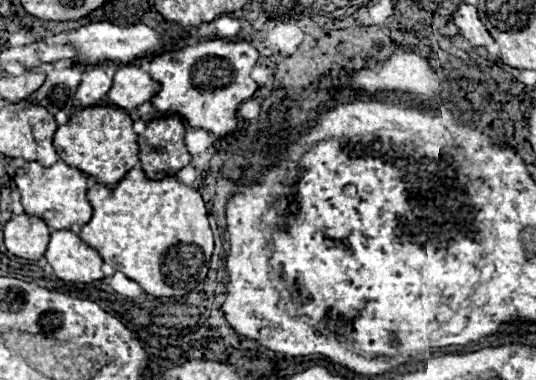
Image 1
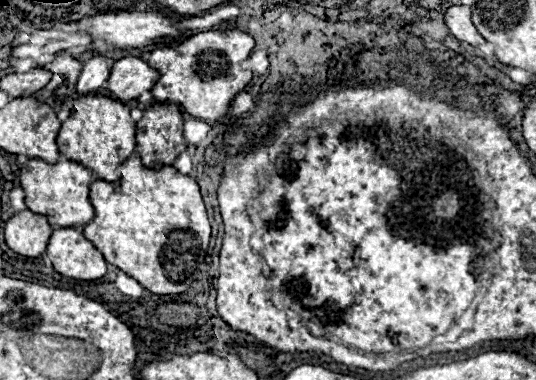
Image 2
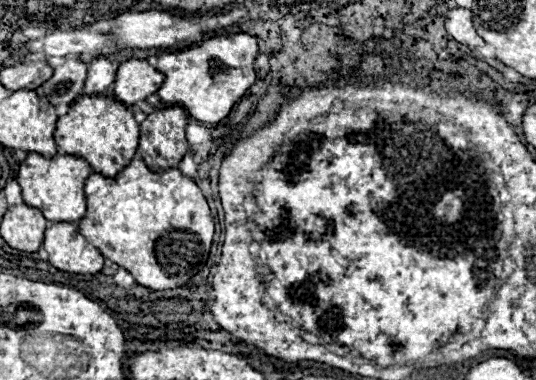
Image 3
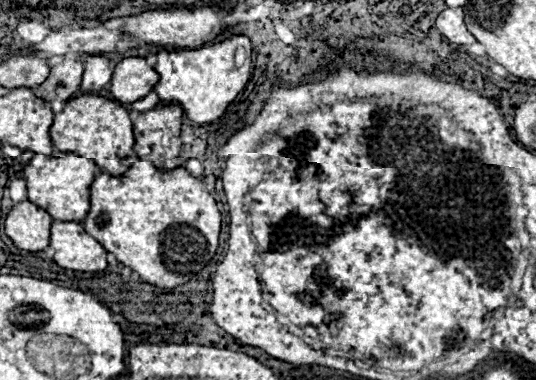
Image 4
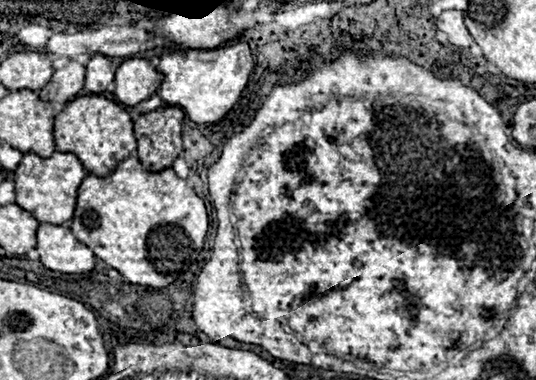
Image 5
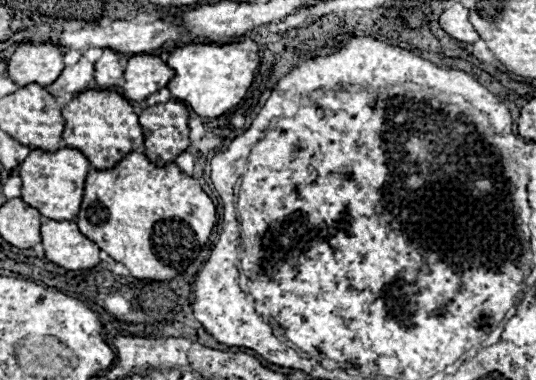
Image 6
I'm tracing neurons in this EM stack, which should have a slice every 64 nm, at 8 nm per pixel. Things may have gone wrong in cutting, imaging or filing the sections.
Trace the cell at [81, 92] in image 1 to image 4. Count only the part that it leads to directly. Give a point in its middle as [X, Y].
[98, 72]

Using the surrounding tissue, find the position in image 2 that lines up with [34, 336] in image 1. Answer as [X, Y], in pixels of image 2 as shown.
[37, 335]

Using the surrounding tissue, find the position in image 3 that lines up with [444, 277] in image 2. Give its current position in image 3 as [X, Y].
[447, 281]

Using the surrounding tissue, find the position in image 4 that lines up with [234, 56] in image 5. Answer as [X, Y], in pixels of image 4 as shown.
[234, 53]

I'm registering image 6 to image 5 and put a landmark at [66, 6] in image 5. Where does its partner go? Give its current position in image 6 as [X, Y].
[72, 3]

